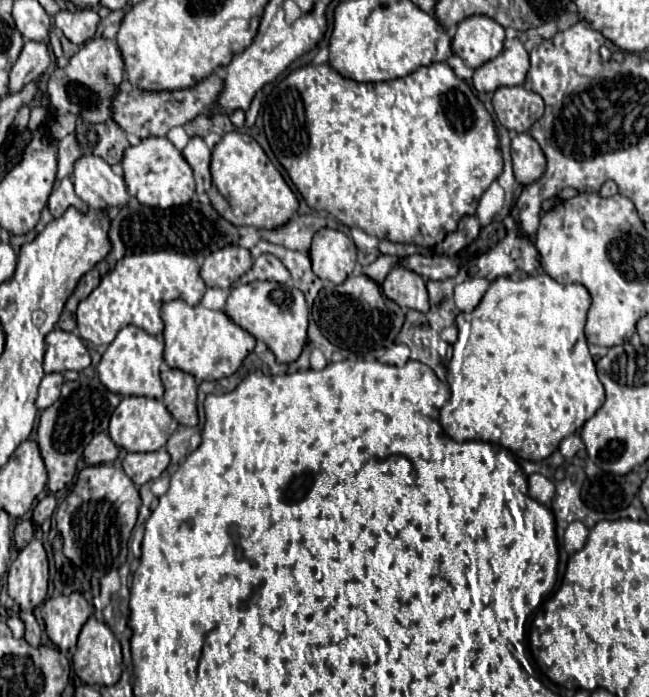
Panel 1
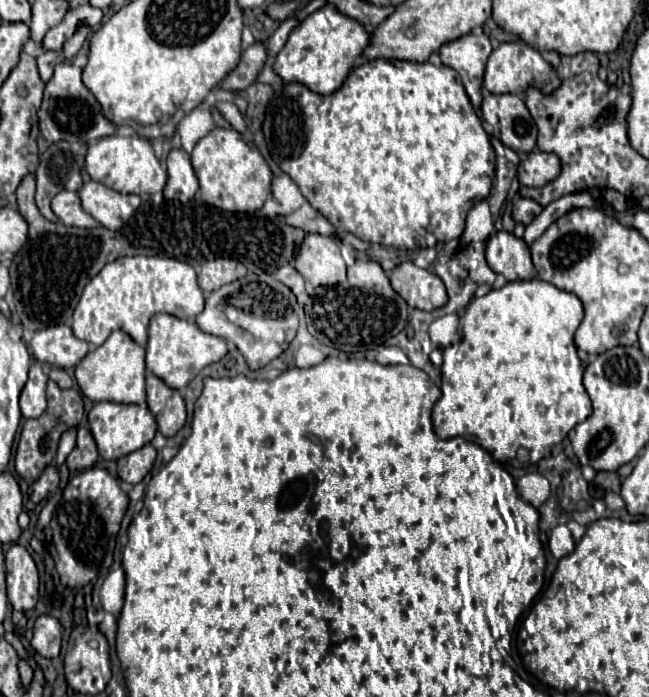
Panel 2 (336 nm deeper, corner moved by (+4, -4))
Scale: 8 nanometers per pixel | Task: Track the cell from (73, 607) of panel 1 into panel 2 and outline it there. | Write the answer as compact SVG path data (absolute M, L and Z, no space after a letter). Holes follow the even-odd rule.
M39 616L33 626L31 648L45 658L57 658L61 648L61 624L51 616Z

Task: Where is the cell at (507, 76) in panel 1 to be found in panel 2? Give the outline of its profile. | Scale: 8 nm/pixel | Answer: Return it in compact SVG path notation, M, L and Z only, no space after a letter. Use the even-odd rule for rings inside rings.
M503 42L499 48L495 48L487 60L485 76L483 76L483 86L491 94L525 94L527 88L537 88L545 96L553 94L561 86L561 78L557 76L557 70L553 64L549 64L541 52L535 48L527 46L525 42Z

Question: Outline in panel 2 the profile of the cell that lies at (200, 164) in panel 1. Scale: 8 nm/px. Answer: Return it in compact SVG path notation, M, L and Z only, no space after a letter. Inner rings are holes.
M183 148L171 150L167 156L167 184L163 188L163 196L171 202L189 204L197 190L199 182L193 172L189 154Z

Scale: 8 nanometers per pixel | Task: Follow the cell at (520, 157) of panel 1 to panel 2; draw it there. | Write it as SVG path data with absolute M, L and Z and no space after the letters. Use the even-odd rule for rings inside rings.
M531 152L527 158L523 158L517 176L523 186L545 186L547 182L553 182L559 172L561 162L555 154Z

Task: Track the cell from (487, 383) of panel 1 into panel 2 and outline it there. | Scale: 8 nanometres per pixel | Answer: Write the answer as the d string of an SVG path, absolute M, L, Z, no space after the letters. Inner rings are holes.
M539 278L507 282L503 288L475 298L460 318L459 343L443 350L442 394L433 406L435 434L439 438L469 438L501 464L515 458L515 452L521 446L529 450L531 464L545 458L555 444L563 442L575 424L585 421L591 414L591 400L581 382L581 360L573 344L573 334L581 320L581 300Z

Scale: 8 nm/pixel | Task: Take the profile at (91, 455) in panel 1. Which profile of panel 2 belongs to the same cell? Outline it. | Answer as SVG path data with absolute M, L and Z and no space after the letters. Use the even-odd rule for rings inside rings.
M81 424L81 428L77 430L77 444L71 450L71 454L67 456L67 468L69 470L85 470L91 468L97 460L97 446L95 440L89 432L89 428L83 428L85 424Z

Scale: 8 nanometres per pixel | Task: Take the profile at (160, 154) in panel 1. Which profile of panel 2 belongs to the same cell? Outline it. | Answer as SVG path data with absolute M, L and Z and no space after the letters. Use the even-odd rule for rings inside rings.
M105 136L87 148L85 168L91 180L97 180L121 194L153 194L161 192L167 182L167 172L155 158L153 146L139 136Z

